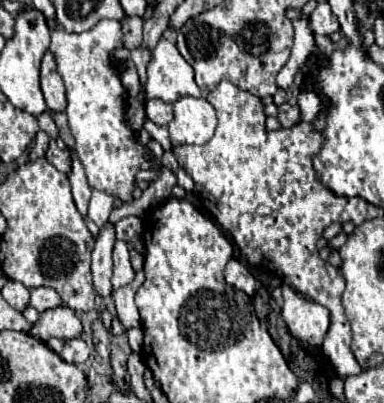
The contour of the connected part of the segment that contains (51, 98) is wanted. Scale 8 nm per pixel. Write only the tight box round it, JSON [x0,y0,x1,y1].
[40,51,66,113]

